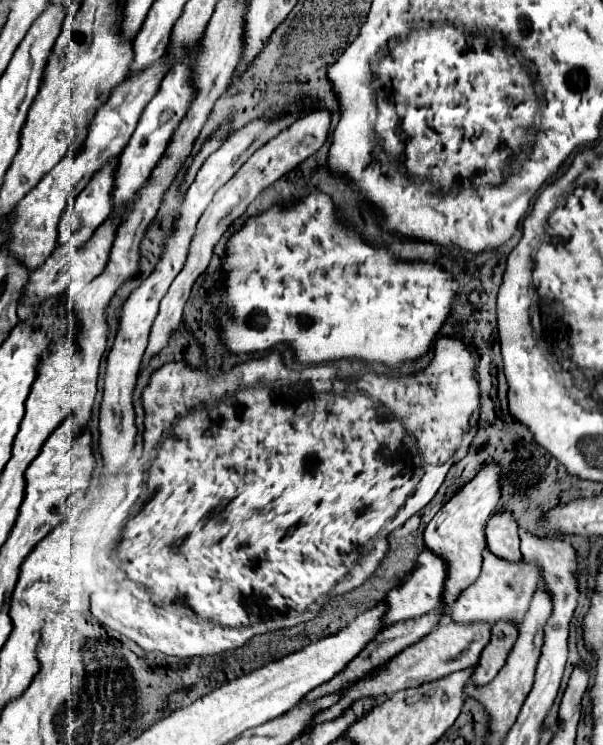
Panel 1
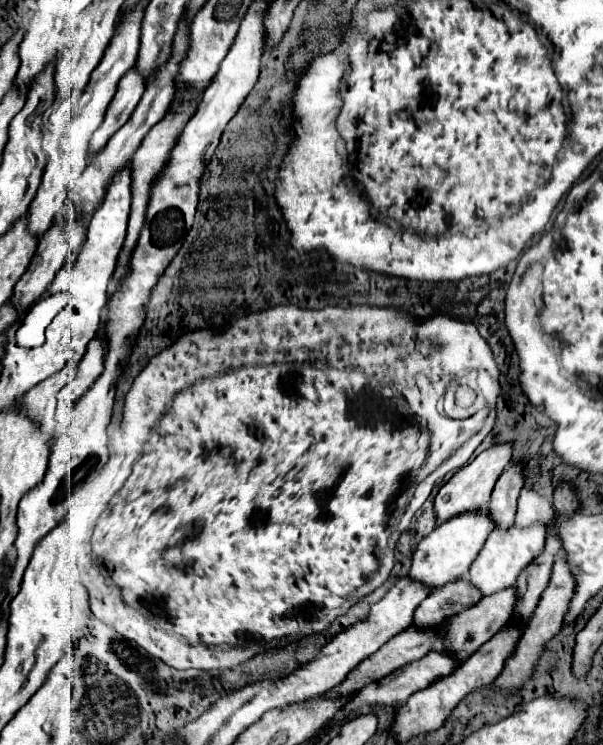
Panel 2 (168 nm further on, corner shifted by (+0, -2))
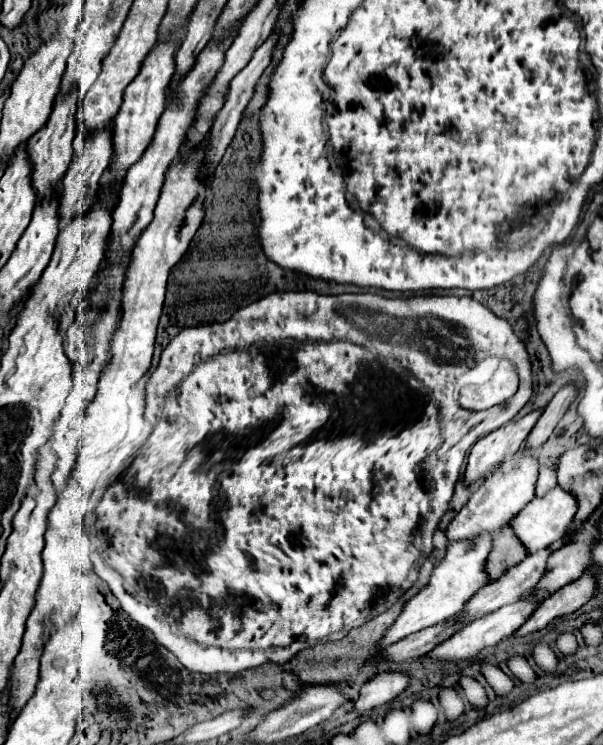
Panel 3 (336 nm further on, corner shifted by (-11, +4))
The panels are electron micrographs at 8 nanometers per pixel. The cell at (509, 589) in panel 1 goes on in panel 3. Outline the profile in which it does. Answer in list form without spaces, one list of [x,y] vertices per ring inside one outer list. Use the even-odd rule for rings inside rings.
[[[556,486],[546,496],[542,496],[542,498],[536,496],[526,508],[522,508],[522,512],[512,520],[512,526],[514,526],[514,532],[518,534],[518,538],[528,546],[528,550],[536,552],[540,548],[546,548],[550,544],[562,540],[566,536],[566,530],[572,524],[576,512],[578,512],[578,500],[572,494],[568,494],[568,490]]]

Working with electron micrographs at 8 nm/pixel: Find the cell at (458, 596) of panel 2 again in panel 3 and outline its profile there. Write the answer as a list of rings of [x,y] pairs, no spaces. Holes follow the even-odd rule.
[[[506,524],[494,534],[494,550],[488,558],[488,574],[492,580],[498,580],[508,568],[524,560],[524,556],[528,556],[528,552],[524,552],[524,544],[516,540],[512,526]]]

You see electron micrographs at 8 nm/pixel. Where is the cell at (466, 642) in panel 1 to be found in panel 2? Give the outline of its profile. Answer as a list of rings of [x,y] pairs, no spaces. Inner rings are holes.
[[[515,588],[481,598],[481,602],[477,602],[475,606],[453,616],[453,622],[449,622],[449,638],[445,638],[443,646],[449,646],[449,650],[457,650],[457,654],[461,654],[461,662],[467,660],[493,634],[497,634],[497,630],[501,630],[501,626],[507,624],[507,620],[511,618],[511,612],[513,612],[513,604],[515,604]]]

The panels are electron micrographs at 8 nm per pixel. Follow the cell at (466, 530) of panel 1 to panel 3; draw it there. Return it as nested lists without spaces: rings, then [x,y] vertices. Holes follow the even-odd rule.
[[[536,408],[528,412],[526,416],[518,418],[516,422],[508,422],[500,426],[498,430],[486,434],[480,438],[468,458],[468,468],[466,468],[466,482],[474,482],[478,476],[486,476],[492,472],[502,460],[514,456],[522,442],[528,438],[530,430],[538,422],[542,410]]]

